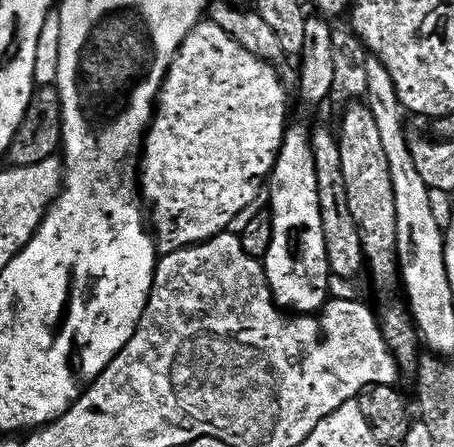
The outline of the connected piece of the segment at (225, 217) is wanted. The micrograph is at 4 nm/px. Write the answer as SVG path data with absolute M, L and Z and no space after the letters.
M207 18L190 30L160 88L152 124L138 160L138 192L146 205L146 216L161 253L190 248L219 232L229 231L232 223L239 221L259 198L260 187L263 184L265 187L276 165L289 123L284 93L286 88L280 83L279 72L240 46L226 30Z

